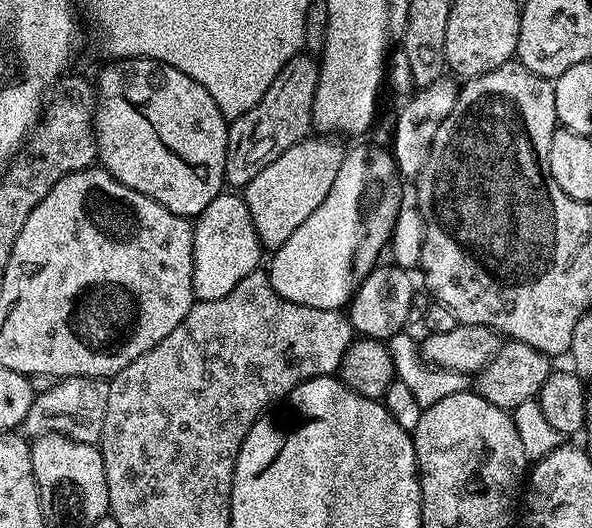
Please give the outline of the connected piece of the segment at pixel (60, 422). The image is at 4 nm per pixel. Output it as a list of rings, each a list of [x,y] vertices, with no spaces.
[[[66,376],[58,379],[46,393],[34,395],[23,421],[24,435],[36,438],[52,434],[84,444],[97,444],[101,438],[103,414],[107,414],[108,393],[109,385],[101,378]]]

